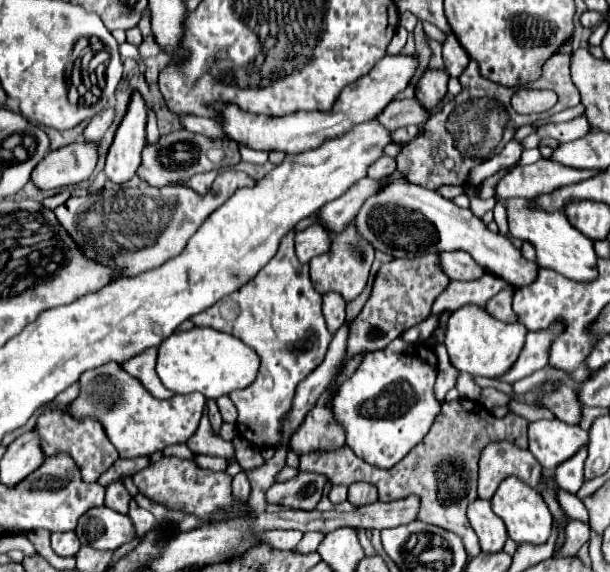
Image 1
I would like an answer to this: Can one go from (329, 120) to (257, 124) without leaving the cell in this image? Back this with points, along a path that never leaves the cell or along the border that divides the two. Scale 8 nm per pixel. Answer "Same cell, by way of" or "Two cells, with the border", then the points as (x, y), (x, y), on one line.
Same cell, by way of (292, 129)

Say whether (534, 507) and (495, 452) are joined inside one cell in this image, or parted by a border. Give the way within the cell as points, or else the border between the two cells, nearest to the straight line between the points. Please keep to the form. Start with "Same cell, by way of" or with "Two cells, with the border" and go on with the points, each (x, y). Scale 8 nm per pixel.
Two cells, with the border (491, 501), (499, 484), (503, 483), (504, 479), (508, 477), (517, 477), (526, 485), (540, 489)

